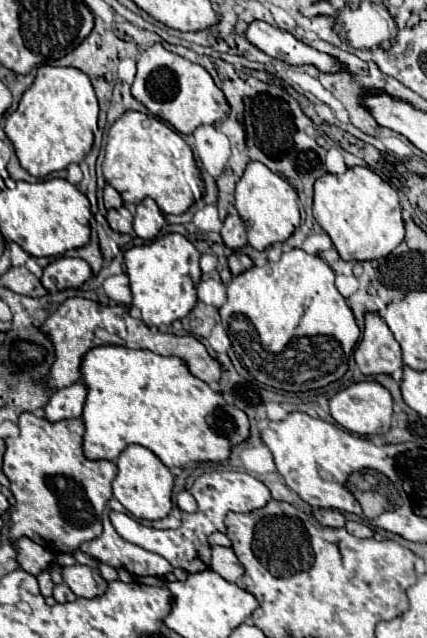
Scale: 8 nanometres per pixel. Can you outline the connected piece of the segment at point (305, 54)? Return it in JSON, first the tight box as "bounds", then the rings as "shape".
{"bounds":[246,20,346,74],"shape":[[[260,20],[250,24],[250,30],[246,30],[246,36],[250,38],[250,42],[254,42],[256,48],[266,52],[268,56],[288,62],[292,66],[312,64],[320,72],[326,72],[326,74],[340,72],[346,68],[346,64],[342,64],[338,58],[318,52],[312,46],[296,40],[292,34],[278,30],[278,28],[270,26],[266,22],[260,22]]]}

